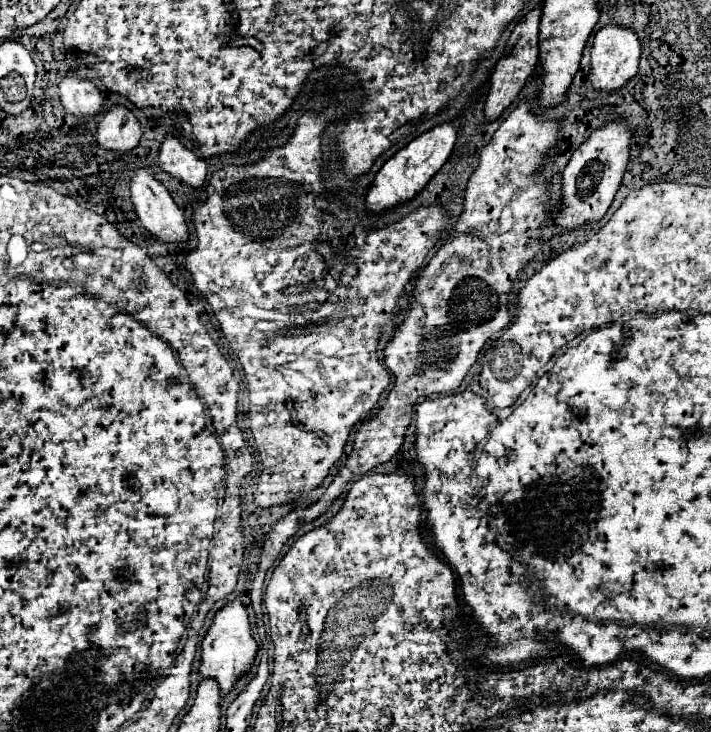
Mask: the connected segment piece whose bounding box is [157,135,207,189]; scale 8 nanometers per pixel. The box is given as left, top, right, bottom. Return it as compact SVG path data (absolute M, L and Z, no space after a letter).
M173 135L163 141L157 163L165 173L193 189L201 189L207 179L207 163L193 151L185 149Z

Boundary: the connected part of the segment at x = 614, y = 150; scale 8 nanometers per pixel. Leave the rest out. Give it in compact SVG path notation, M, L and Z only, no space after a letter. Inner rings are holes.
M609 123L597 129L585 145L581 145L569 159L561 179L561 201L553 217L553 223L561 231L575 231L587 223L597 223L605 217L613 197L621 185L623 171L629 163L629 131L623 123Z

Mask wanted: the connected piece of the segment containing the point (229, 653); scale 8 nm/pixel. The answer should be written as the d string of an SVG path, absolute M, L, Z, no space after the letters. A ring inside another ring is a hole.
M233 601L225 605L221 611L217 611L211 629L207 631L203 645L201 645L201 667L199 667L199 681L203 679L215 679L221 691L221 697L229 695L229 691L235 687L235 683L251 671L251 665L255 661L259 645L251 637L251 625L245 607L241 601Z

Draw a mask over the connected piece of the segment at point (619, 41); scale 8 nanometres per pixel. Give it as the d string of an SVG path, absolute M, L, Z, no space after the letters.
M607 25L601 31L597 31L591 47L591 85L599 93L615 93L623 89L639 71L639 53L641 45L635 35L635 31L619 27L619 25Z

